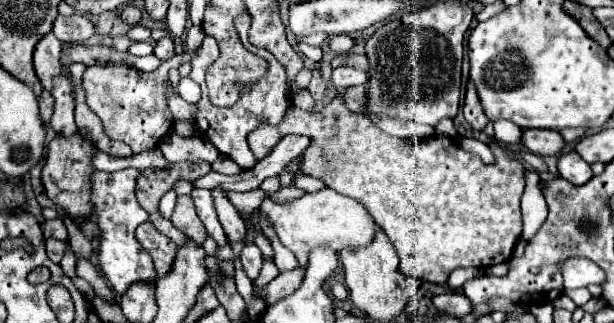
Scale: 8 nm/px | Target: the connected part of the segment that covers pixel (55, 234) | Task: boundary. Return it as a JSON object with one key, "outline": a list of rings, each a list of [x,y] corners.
{"outline":[[[57,218],[57,220],[47,220],[41,228],[43,228],[45,238],[67,240],[67,228],[65,228],[65,224],[63,224],[63,220],[61,220],[61,218]]]}

